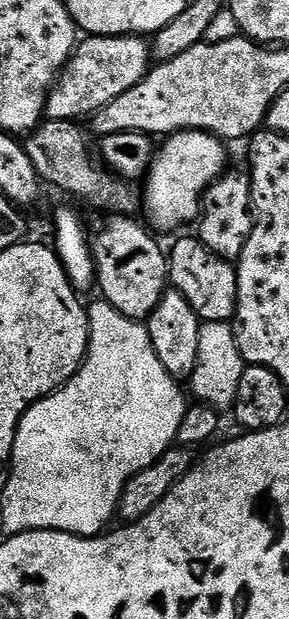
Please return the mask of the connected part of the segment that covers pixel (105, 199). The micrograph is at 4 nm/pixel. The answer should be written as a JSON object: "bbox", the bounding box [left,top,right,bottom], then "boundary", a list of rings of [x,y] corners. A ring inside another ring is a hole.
{"bbox":[23,120,143,216],"boundary":[[[45,120],[42,121],[41,125],[37,126],[34,130],[30,130],[27,137],[24,139],[23,145],[25,147],[25,150],[27,152],[27,156],[31,158],[31,163],[35,166],[37,169],[37,172],[40,175],[40,181],[42,183],[47,184],[47,182],[50,182],[51,185],[53,186],[58,186],[59,189],[61,190],[66,190],[67,193],[69,194],[75,194],[81,198],[83,198],[85,201],[90,202],[91,205],[94,206],[95,209],[97,210],[106,210],[106,215],[109,216],[131,216],[134,215],[138,210],[138,208],[142,205],[143,198],[140,193],[137,194],[135,191],[132,190],[134,188],[128,181],[126,181],[124,178],[120,176],[114,176],[98,159],[95,157],[94,151],[92,150],[89,151],[89,138],[90,135],[87,133],[85,135],[85,130],[83,127],[84,125],[78,124],[76,121],[71,121],[71,122],[60,122],[59,120]]]}

